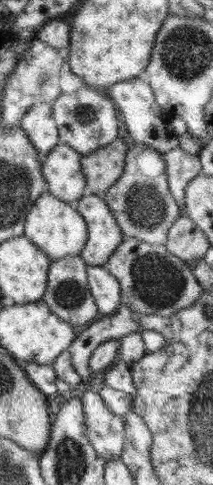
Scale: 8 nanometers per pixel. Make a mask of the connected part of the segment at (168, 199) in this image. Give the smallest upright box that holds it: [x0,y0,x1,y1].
[103,144,182,244]

